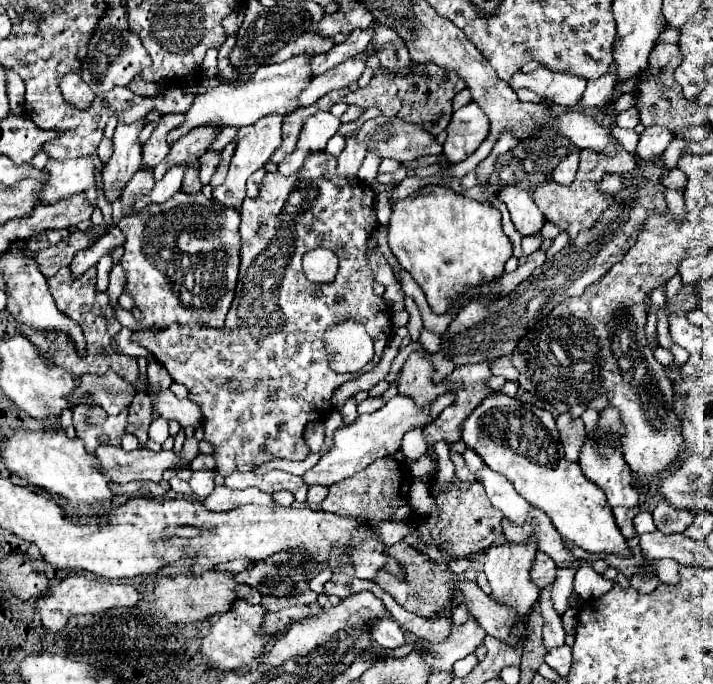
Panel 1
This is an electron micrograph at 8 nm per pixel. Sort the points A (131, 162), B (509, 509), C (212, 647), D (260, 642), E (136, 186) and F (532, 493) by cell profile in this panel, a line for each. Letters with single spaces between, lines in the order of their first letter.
A
B
C D
E
F

